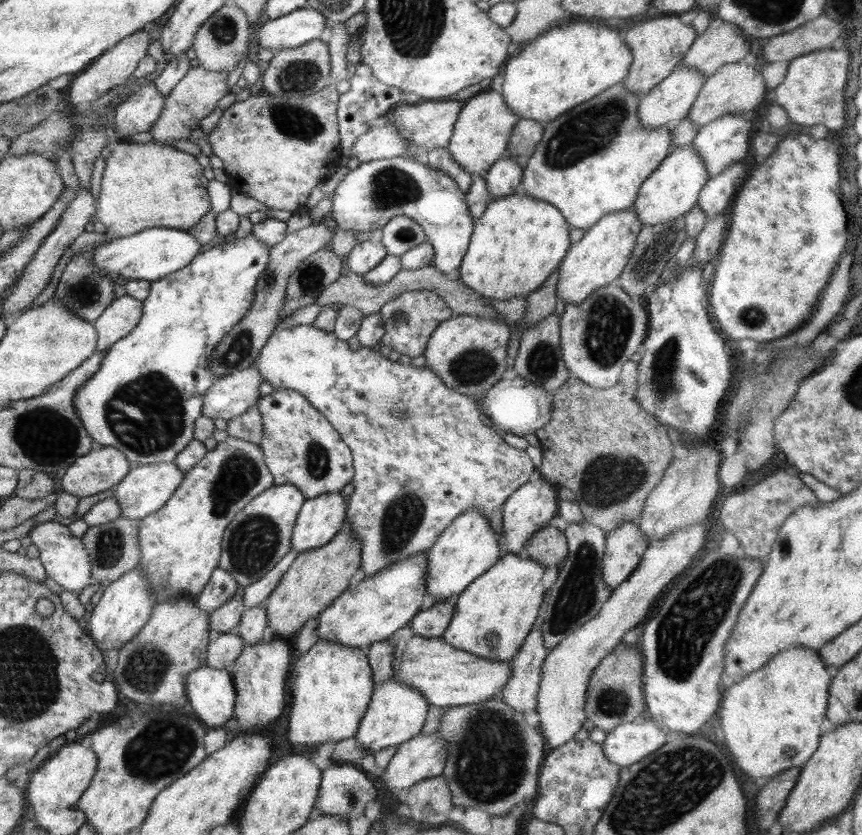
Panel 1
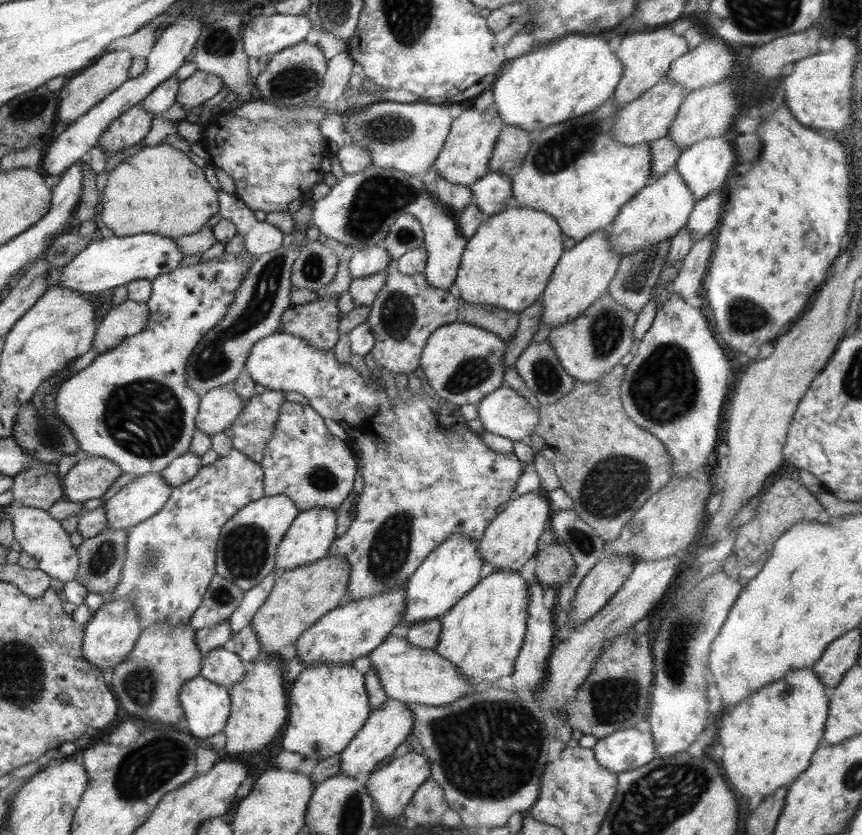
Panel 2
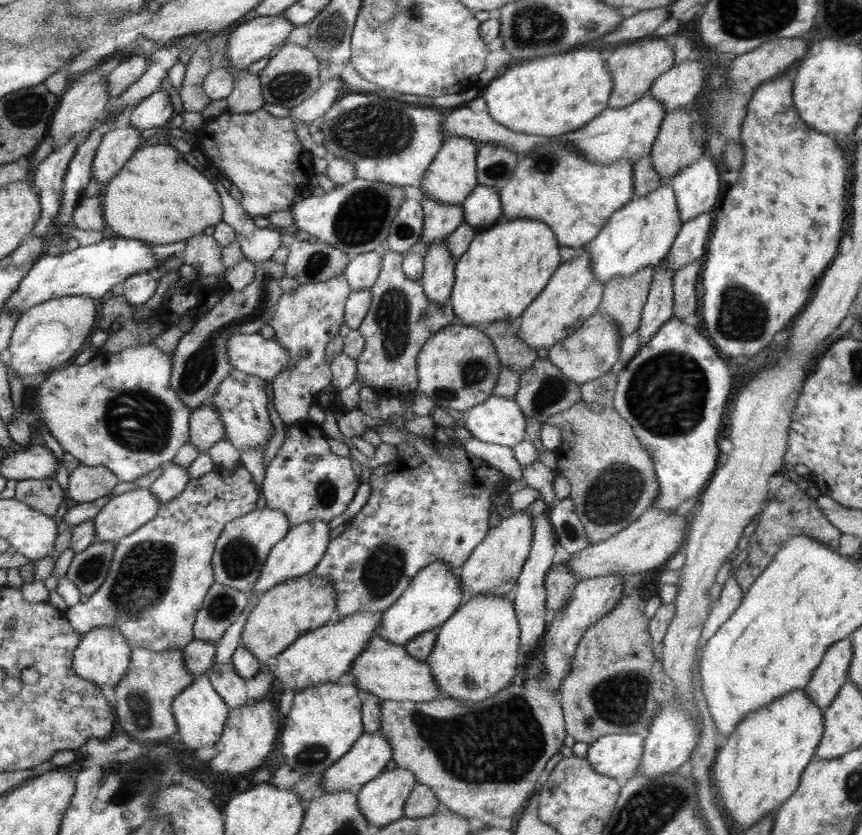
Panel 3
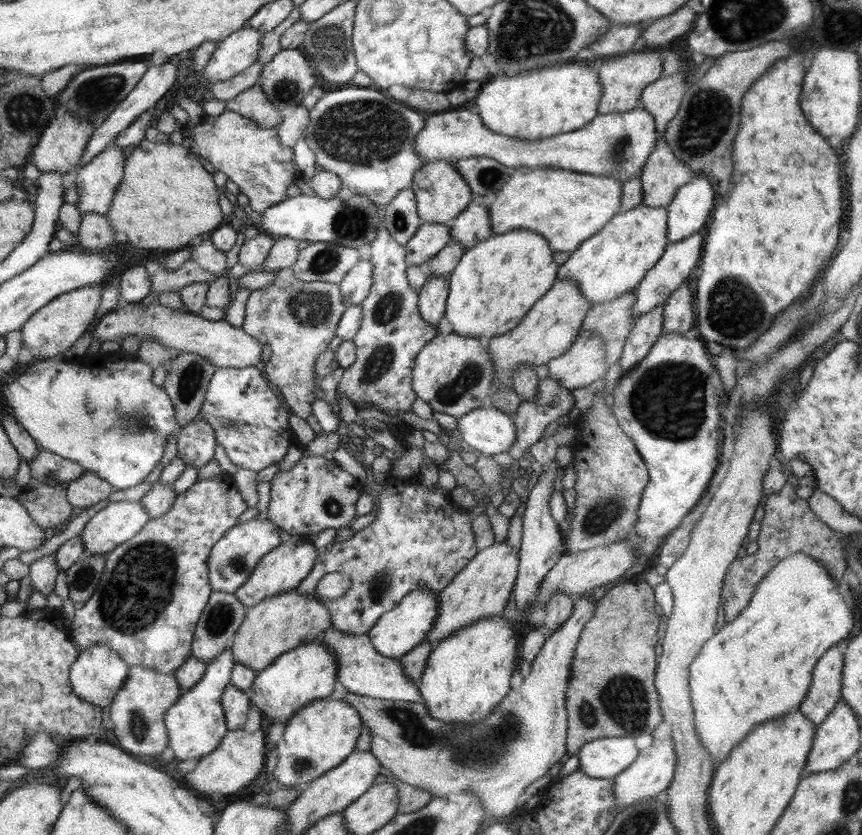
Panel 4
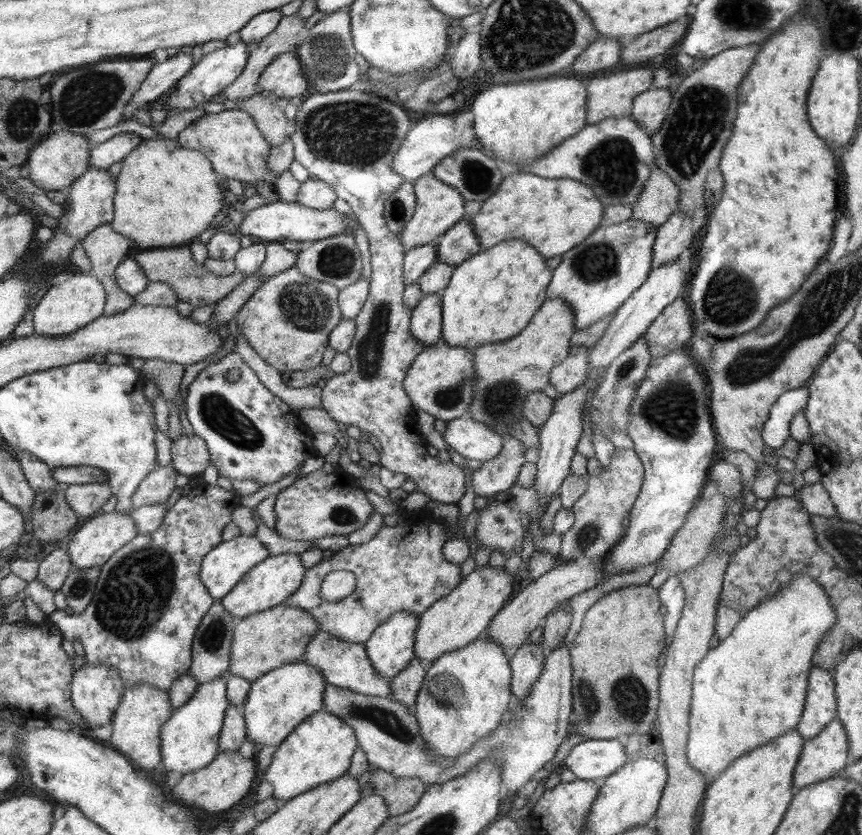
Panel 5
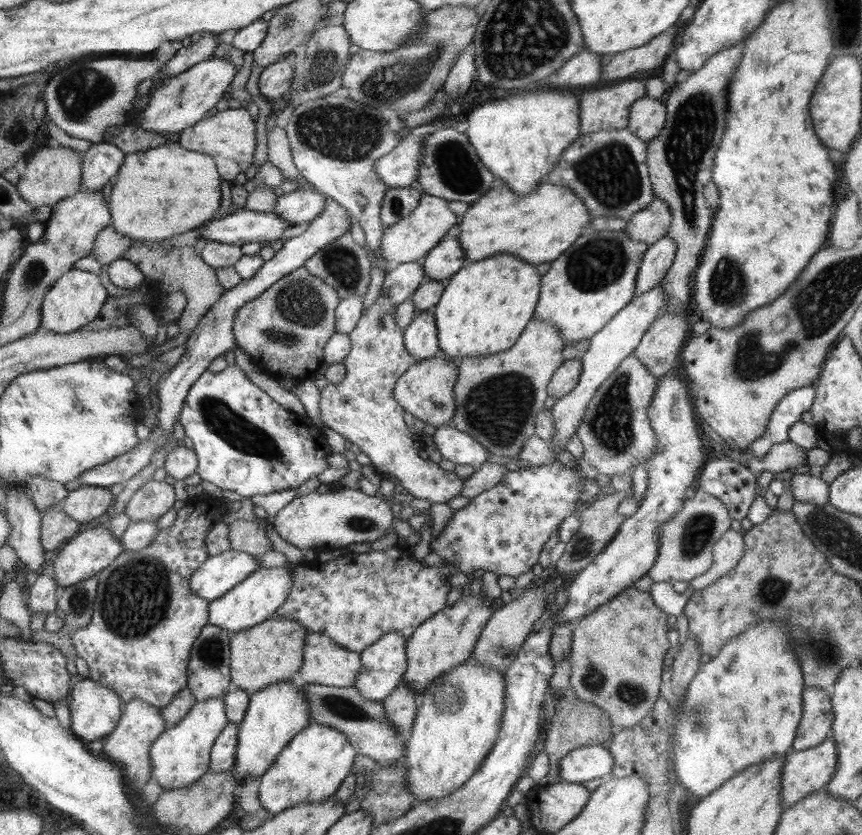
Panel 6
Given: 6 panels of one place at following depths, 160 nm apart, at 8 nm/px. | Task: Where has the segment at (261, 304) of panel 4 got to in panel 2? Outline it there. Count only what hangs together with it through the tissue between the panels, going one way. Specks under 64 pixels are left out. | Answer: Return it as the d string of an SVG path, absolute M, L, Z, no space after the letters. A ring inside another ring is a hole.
M346 246L344 253L339 257L338 270L334 275L332 282L317 290L319 299L317 301L307 302L301 305L288 305L281 316L282 333L295 335L304 339L310 346L316 346L316 349L330 351L339 338L338 327L342 318L342 313L338 308L338 299L342 292L349 290L352 282L352 275L349 271L349 262L351 256L357 251L356 248ZM267 390L263 394L255 394L232 423L233 448L260 463L264 449L272 438L280 409L286 402L282 391Z

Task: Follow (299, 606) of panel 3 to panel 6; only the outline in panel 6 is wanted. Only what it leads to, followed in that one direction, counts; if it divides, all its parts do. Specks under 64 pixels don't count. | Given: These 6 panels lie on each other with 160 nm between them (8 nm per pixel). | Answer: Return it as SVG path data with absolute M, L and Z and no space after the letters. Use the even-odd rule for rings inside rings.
M278 615L250 628L241 630L230 639L230 678L233 687L254 694L269 684L298 679L304 659L305 636L308 634L298 621Z

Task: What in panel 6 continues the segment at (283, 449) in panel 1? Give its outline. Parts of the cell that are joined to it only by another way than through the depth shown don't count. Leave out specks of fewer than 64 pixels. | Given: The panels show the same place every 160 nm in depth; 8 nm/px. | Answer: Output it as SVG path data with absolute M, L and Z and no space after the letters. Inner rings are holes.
M331 484L330 491L323 494L318 493L316 490L306 495L294 497L288 505L278 511L273 526L286 542L290 542L290 544L300 549L320 551L321 549L346 547L354 542L372 543L380 540L389 530L393 530L393 522L392 509L390 509L390 506L382 496L370 496L362 493L360 489L354 490L353 488L344 488Z

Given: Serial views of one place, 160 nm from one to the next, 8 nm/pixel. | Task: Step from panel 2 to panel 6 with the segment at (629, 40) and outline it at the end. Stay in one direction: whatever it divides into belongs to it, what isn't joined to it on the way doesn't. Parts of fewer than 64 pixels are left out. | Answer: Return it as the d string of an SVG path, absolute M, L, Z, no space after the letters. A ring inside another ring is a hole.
M624 79L611 83L606 88L592 89L582 94L579 100L580 112L580 133L581 135L591 134L597 131L623 130L627 128L630 116L630 107L636 99L646 94L645 83L639 79Z

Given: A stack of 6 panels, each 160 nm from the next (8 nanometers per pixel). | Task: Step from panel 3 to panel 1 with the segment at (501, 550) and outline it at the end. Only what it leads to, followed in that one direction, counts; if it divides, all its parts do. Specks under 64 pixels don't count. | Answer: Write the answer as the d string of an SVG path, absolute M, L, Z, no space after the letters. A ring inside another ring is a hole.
M538 474L515 490L504 503L502 510L502 534L499 538L506 544L506 552L519 555L521 548L535 535L542 526L549 524L558 510L558 489L556 484L549 482Z

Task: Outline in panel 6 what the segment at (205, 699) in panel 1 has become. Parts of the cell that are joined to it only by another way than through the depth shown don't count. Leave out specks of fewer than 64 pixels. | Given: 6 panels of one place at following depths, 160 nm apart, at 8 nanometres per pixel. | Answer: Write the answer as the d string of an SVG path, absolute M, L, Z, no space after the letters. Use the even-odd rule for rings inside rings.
M222 696L197 702L176 725L167 727L152 743L149 750L151 776L165 790L184 788L200 779L209 770L210 753L214 741L228 724Z

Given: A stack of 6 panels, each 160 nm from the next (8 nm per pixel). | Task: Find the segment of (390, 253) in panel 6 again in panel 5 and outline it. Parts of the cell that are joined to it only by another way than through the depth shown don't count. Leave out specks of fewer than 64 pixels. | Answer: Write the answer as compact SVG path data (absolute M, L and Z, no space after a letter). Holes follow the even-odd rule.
M432 171L413 181L413 187L416 197L415 213L398 234L406 251L437 241L441 235L466 215L465 198L453 186L436 178Z

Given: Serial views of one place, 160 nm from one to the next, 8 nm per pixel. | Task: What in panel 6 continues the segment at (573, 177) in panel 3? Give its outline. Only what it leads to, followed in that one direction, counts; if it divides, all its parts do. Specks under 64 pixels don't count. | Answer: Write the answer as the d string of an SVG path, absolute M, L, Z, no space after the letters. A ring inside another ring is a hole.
M543 180L530 194L517 196L503 181L470 204L460 221L457 237L468 262L506 253L538 265L551 263L568 250L580 235L591 229L591 220L584 203L567 186Z

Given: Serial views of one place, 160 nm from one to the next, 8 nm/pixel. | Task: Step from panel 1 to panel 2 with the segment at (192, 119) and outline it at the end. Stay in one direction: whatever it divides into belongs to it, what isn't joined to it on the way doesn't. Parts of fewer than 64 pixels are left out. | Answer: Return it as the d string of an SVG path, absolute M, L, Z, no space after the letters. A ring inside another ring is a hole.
M196 69L190 77L180 82L175 103L160 116L180 124L187 114L187 108L203 106L206 100L214 98L223 87L222 79L209 72Z

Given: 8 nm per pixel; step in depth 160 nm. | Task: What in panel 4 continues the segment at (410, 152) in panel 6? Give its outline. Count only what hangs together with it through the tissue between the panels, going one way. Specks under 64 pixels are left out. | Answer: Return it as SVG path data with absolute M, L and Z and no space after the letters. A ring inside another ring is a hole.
M641 106L622 113L598 114L579 130L536 140L496 134L484 125L478 112L468 109L434 112L425 120L424 130L415 138L415 151L421 156L423 164L484 156L510 168L560 168L580 174L609 176L623 185L639 176L657 145L654 117Z

